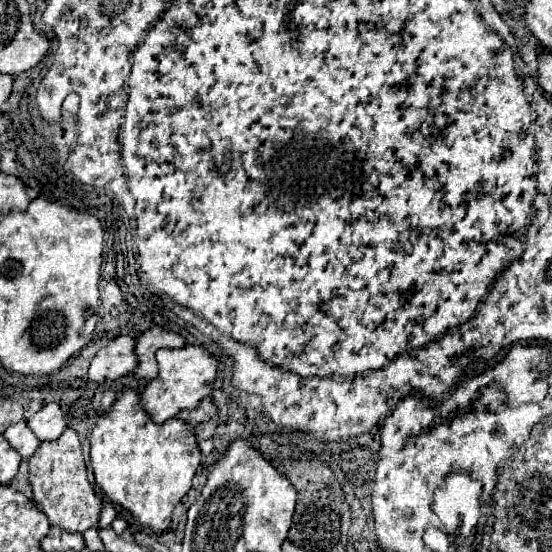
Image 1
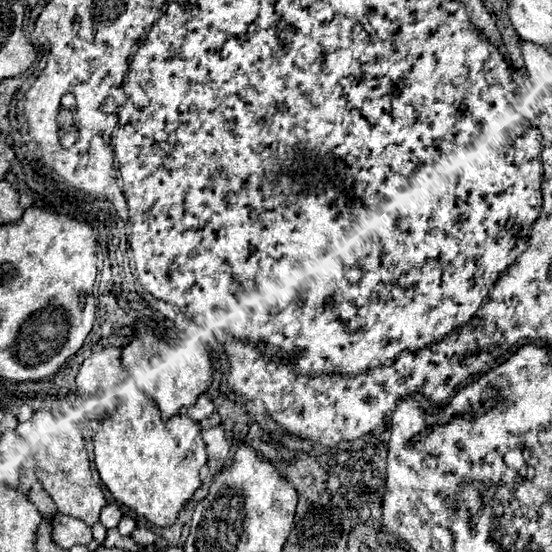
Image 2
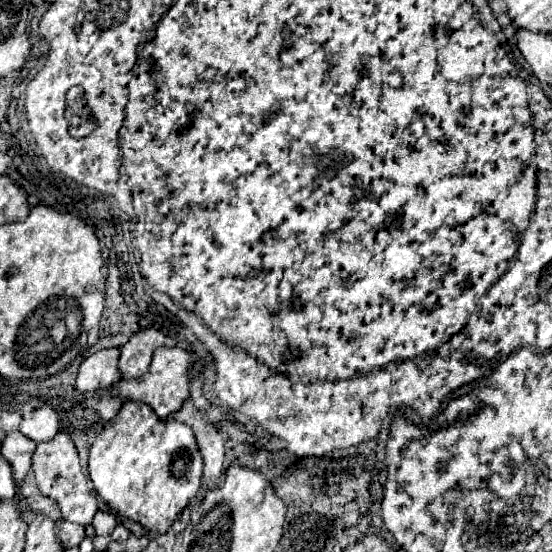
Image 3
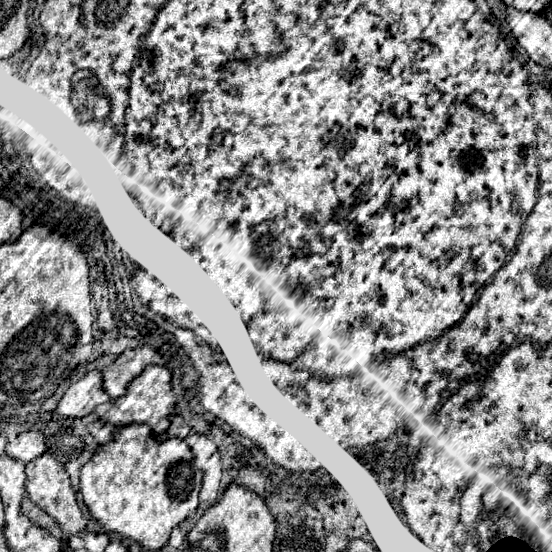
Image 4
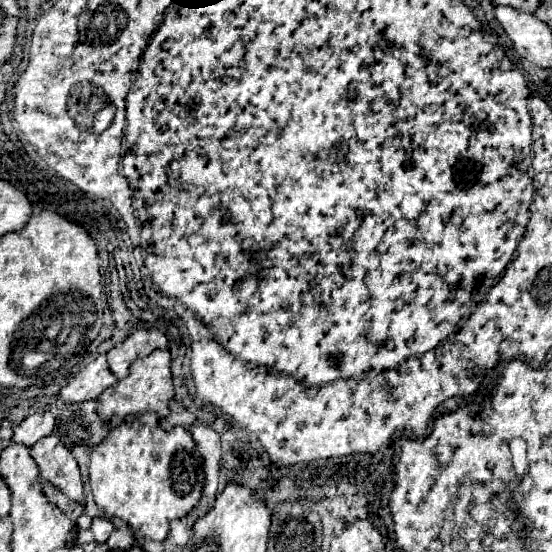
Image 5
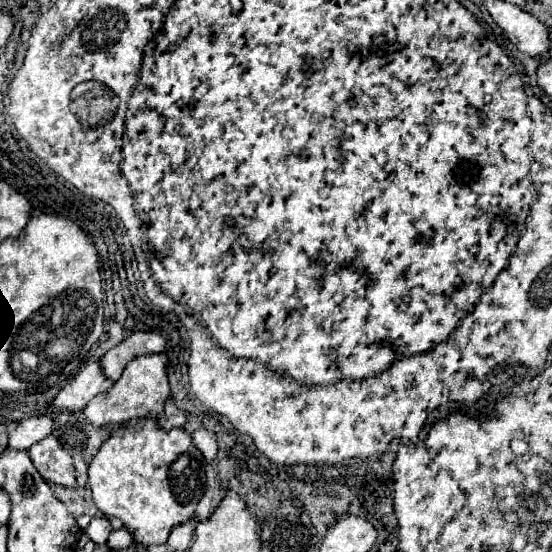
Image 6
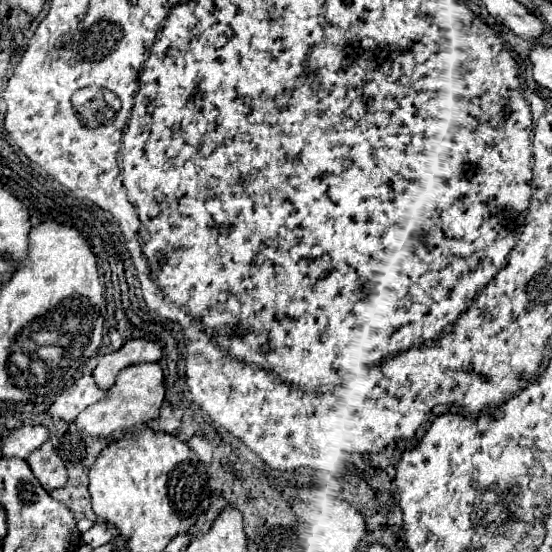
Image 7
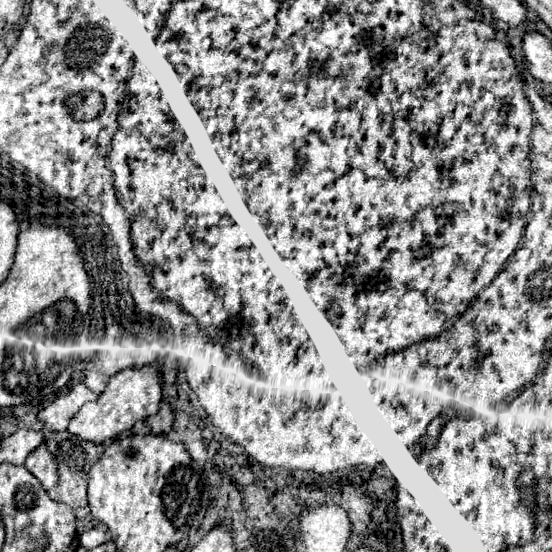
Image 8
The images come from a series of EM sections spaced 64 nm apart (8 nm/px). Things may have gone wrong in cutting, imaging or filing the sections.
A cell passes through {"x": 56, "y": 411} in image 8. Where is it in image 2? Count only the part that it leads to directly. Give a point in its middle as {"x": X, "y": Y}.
{"x": 103, "y": 370}

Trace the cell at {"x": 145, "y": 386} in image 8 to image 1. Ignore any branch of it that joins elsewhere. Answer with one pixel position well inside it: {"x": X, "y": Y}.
{"x": 186, "y": 376}

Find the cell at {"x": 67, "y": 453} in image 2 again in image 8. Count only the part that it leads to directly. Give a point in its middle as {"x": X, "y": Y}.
{"x": 38, "y": 462}

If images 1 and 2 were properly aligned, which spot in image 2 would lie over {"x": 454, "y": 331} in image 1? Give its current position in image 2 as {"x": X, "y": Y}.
{"x": 460, "y": 327}

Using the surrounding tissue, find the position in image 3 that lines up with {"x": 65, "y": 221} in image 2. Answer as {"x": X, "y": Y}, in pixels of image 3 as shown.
{"x": 71, "y": 217}

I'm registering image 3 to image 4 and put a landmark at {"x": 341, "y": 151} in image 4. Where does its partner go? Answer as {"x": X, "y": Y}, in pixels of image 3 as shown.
{"x": 335, "y": 167}

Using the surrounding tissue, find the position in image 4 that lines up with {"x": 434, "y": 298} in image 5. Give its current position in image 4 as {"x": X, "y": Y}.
{"x": 438, "y": 285}

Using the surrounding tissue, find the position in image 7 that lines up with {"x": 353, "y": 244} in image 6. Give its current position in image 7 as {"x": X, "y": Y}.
{"x": 352, "y": 249}

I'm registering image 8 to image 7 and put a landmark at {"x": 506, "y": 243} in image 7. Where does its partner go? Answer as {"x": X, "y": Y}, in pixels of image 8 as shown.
{"x": 509, "y": 242}

